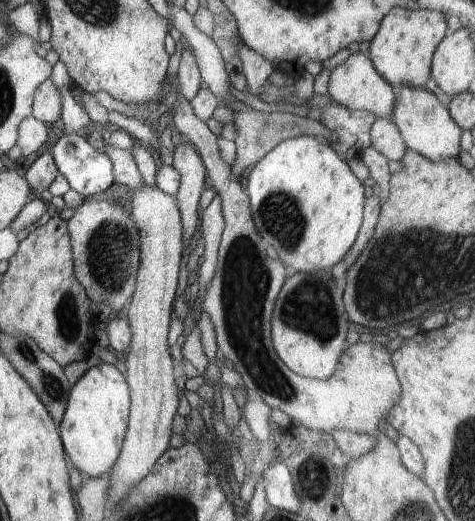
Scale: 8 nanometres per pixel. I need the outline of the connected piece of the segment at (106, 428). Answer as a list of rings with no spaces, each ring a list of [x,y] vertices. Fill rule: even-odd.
[[[108,363],[89,367],[69,389],[67,404],[57,430],[70,468],[75,468],[83,477],[95,478],[108,472],[118,457],[129,416],[129,387],[118,369]]]

